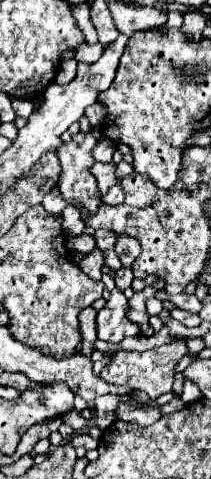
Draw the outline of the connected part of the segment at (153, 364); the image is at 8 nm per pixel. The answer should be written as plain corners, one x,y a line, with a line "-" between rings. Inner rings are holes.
178,339
178,341
172,341
172,343
166,343
166,345
160,345
156,349
148,349
144,353
140,351
118,351
108,367
102,369
100,377
106,381
106,383
114,383
114,385
126,385
130,389
140,389
144,391
152,401
158,399
162,393
168,393
172,391
172,383
174,383
174,375
176,375
176,365
180,363
180,359
188,355
188,345
184,339

